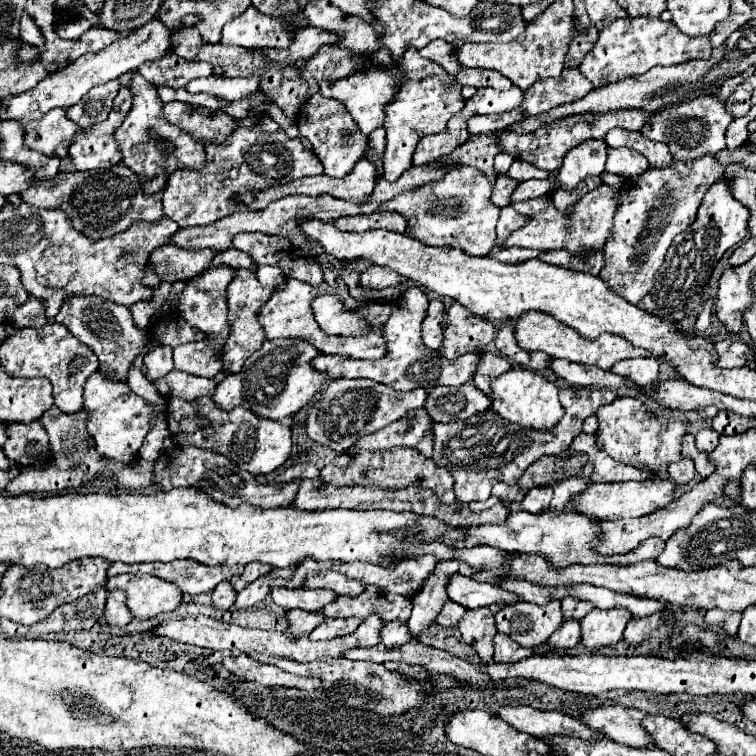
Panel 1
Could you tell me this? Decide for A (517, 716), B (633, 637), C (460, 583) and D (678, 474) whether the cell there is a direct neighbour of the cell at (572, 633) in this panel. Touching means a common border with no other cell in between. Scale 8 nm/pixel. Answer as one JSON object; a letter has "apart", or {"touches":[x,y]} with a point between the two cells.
{"A":"apart","B":"apart","C":"apart","D":"apart"}

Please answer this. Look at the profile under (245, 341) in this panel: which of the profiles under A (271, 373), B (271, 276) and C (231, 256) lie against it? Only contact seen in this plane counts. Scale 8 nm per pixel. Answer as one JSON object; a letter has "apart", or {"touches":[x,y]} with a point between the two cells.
{"A":{"touches":[249,356]},"B":{"touches":[261,283]},"C":{"touches":[246,268]}}

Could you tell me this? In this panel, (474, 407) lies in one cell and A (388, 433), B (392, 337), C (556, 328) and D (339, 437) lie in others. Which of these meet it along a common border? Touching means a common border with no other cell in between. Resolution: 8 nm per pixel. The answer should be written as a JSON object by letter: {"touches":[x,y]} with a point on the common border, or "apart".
{"A":{"touches":[428,415]},"B":{"touches":[449,385]},"C":"apart","D":{"touches":[424,398]}}

